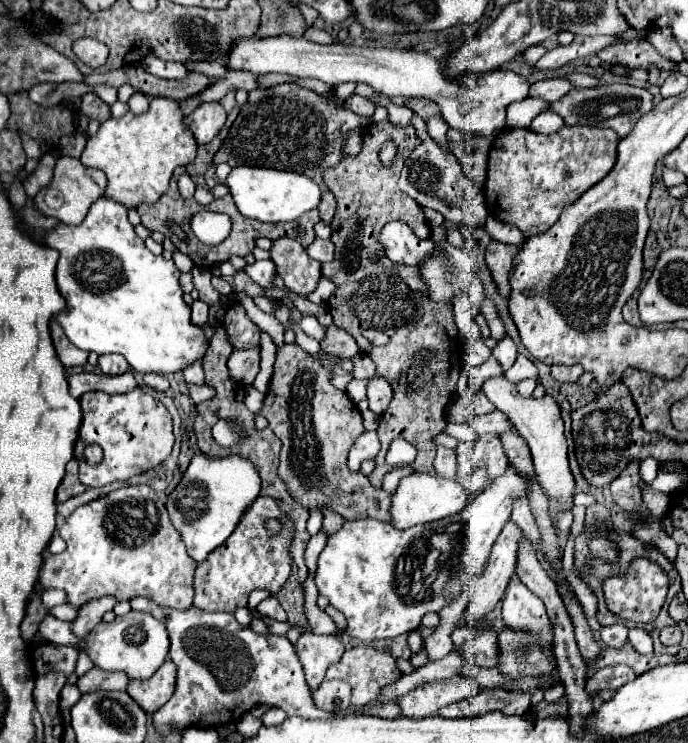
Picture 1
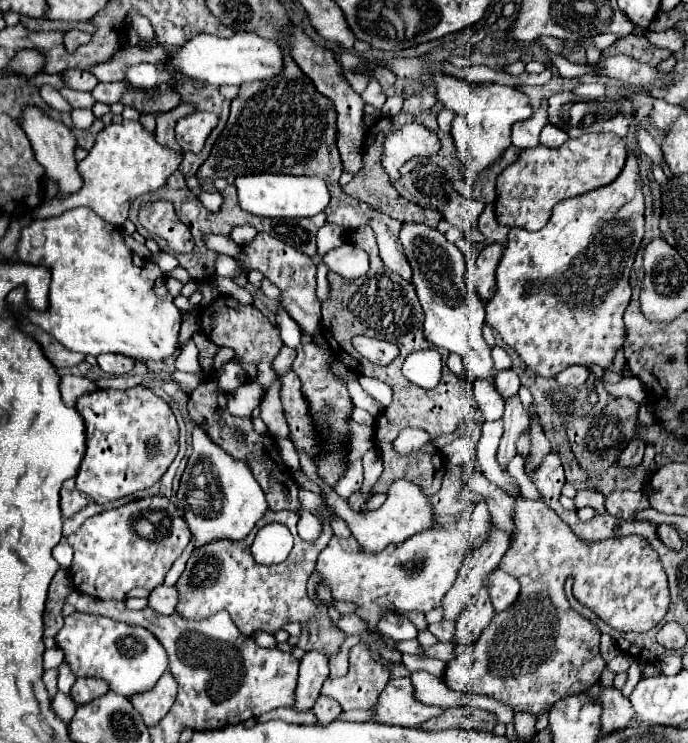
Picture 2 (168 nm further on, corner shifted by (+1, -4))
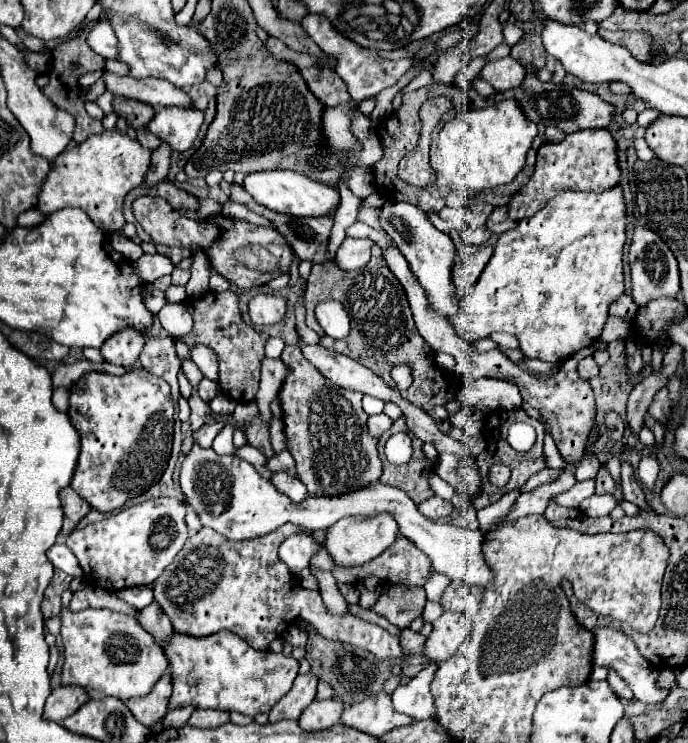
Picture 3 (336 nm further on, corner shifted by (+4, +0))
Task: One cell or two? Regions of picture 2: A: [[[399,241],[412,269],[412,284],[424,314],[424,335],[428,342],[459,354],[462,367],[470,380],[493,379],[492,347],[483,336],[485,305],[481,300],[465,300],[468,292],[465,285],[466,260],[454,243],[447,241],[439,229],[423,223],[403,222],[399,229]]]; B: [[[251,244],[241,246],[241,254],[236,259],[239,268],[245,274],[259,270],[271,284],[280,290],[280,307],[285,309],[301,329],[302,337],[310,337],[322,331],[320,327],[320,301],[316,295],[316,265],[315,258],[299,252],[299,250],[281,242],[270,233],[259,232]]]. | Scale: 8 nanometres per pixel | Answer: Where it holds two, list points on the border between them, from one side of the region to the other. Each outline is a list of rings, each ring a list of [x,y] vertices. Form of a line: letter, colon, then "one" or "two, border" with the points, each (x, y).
A: one
B: one

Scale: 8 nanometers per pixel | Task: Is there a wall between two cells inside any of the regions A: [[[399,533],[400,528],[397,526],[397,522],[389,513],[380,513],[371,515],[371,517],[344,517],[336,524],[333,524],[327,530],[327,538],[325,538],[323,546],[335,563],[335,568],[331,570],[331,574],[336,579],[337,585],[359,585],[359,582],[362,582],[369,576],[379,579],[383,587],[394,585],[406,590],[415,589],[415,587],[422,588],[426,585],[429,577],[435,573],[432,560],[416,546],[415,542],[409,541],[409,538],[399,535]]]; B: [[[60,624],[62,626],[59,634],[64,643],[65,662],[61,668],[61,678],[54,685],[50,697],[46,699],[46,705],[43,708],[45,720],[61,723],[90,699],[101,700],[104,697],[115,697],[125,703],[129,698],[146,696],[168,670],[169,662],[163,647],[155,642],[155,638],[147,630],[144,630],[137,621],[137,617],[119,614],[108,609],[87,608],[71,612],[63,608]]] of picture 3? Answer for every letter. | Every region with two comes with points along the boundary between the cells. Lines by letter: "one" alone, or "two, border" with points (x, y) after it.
A: two, border (399, 536), (377, 556), (363, 564), (353, 566), (335, 565)
B: two, border (57, 684), (79, 685), (90, 698)

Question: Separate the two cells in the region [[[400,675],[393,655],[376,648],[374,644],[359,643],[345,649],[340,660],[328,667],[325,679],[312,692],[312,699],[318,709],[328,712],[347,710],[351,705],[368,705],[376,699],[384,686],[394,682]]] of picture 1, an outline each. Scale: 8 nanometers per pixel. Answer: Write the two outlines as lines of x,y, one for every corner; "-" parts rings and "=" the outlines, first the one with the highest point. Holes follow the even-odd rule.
359,643
353,648
345,649
340,660
328,667
325,680
343,680
350,684
352,686
351,705
363,706
374,701
382,688
394,682
400,675
393,655
376,648
374,644
=
323,680
312,692
315,706
328,712
347,710
351,706
352,686
343,680

